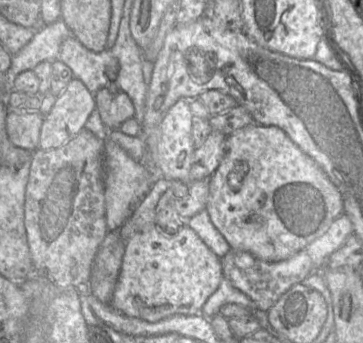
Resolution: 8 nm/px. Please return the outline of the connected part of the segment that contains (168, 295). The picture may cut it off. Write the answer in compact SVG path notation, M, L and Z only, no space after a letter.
M185 223L173 236L166 236L154 224L126 240L120 273L114 288L111 306L124 315L151 323L174 315L199 314L208 298L224 279L221 258L217 256Z

